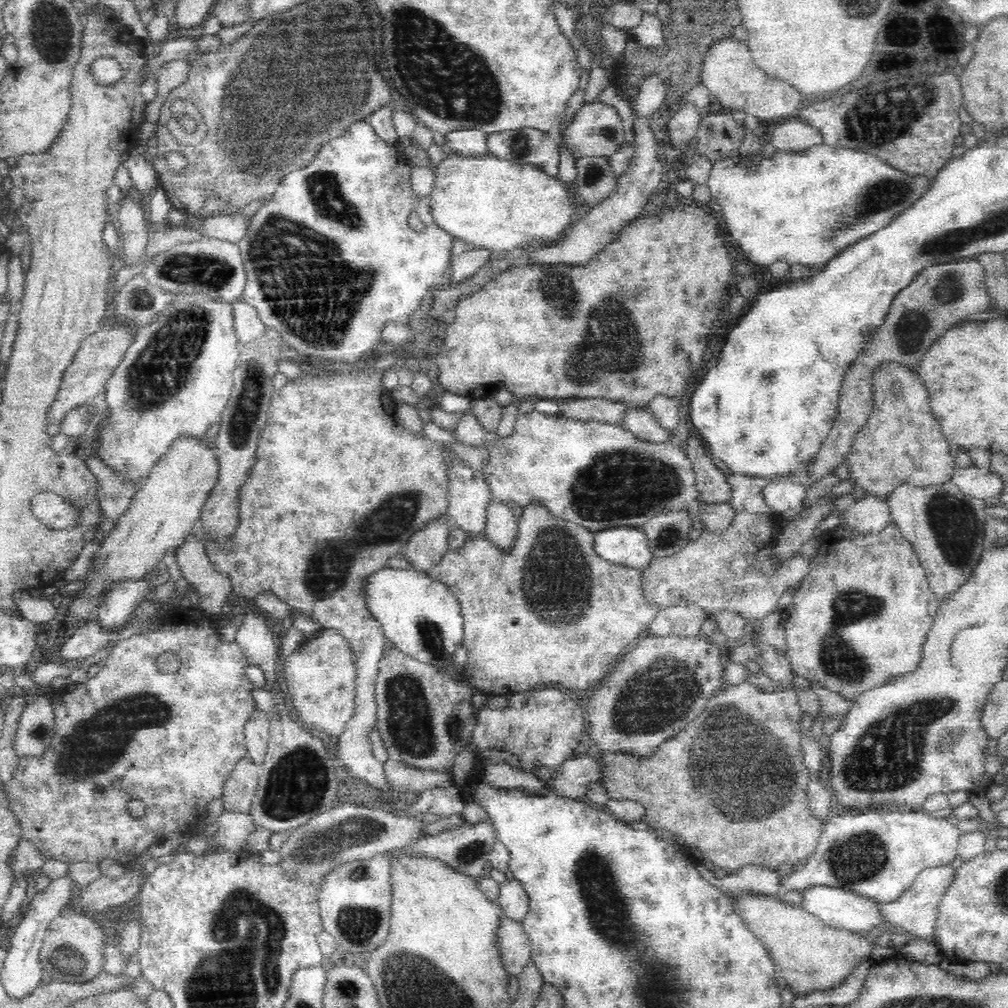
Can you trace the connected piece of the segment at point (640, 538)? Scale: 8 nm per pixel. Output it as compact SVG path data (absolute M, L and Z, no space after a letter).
M619 526L596 532L595 550L614 565L646 571L655 560L643 527Z

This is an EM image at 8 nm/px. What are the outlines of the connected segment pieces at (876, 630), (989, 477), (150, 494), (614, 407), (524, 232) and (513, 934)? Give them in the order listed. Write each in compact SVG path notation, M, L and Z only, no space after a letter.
M891 522L876 534L859 534L858 530L848 527L845 530L842 526L837 526L831 531L824 531L817 537L818 553L811 560L810 574L802 580L802 584L797 586L797 594L793 603L789 606L786 615L783 618L785 628L785 642L788 661L794 675L804 678L810 678L822 685L826 690L843 694L848 700L852 701L857 694L874 687L884 686L886 682L890 682L893 678L903 676L910 671L918 668L918 661L921 658L921 646L924 642L926 633L932 626L932 621L938 612L939 600L929 587L926 572L921 566L919 557L912 547L912 544L904 539L898 525Z
M956 466L951 482L956 484L962 494L972 498L986 500L1004 494L1004 480L993 468Z
M182 435L174 439L168 450L154 463L141 488L134 494L130 508L116 520L114 530L101 542L101 549L94 556L97 558L94 570L88 571L89 578L86 579L84 589L69 606L65 624L72 621L79 626L80 622L94 618L95 604L100 594L104 594L106 587L115 582L122 582L122 579L126 578L144 579L148 573L164 563L168 550L174 551L184 544L186 536L192 532L192 525L201 518L202 508L210 498L212 489L218 484L219 468L216 447L204 444L204 437Z
M602 398L565 400L559 405L559 412L566 419L608 424L619 424L627 410L627 406L621 402L610 402Z
M450 153L433 168L434 186L430 192L430 216L438 229L472 249L509 251L533 240L553 241L567 229L576 212L575 197L557 177L551 177L532 165L522 165L490 154L459 155Z
M503 915L493 933L503 969L508 976L518 976L531 959L530 939L523 924Z

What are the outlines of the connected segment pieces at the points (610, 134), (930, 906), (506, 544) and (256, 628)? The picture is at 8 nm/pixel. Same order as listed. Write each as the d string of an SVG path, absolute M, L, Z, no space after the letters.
M594 101L592 104L585 103L562 132L562 146L571 146L576 159L594 156L611 157L624 144L625 129L618 111L614 106L599 101Z
M950 864L922 870L914 882L896 900L877 906L881 914L881 924L878 927L886 932L898 930L916 938L931 938L938 901L944 894L945 888L951 883L955 870L956 868Z
M490 499L486 511L485 536L502 550L510 550L518 534L517 518L504 502Z
M248 608L246 616L241 618L235 640L240 646L246 649L246 655L250 659L250 664L258 666L264 671L266 686L272 686L277 675L274 675L276 666L276 640L270 630L271 622L258 610Z

